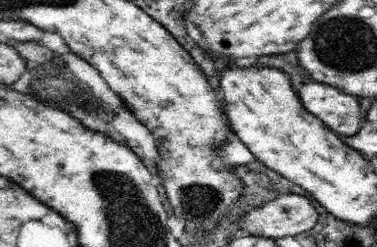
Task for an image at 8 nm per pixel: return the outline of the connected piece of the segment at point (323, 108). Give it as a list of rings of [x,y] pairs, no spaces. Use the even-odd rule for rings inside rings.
[[[317,81],[303,85],[297,94],[305,109],[319,117],[339,136],[353,136],[361,128],[357,96],[345,94],[331,85]]]

